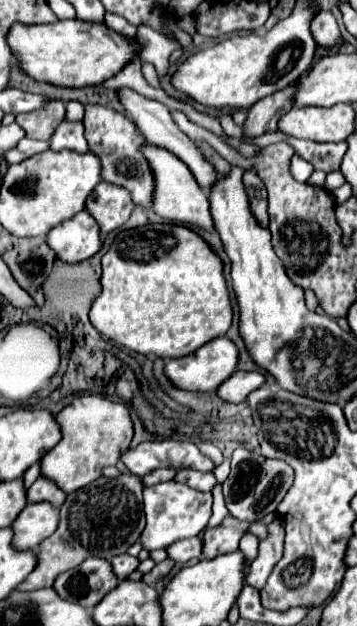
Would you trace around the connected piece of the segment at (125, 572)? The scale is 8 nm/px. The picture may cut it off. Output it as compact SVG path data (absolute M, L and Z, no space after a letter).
M121 554L121 556L115 556L111 564L113 564L113 572L115 572L115 576L117 576L119 580L125 580L125 578L137 568L139 560L133 558L133 556L129 556L129 554Z

